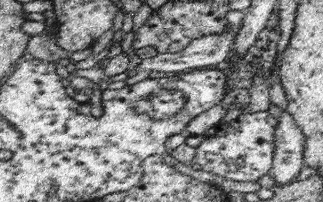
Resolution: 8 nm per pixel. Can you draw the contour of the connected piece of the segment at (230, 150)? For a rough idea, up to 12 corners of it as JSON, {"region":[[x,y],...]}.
{"region":[[244,113],[204,132],[192,162],[228,180],[271,169],[277,118]]}

